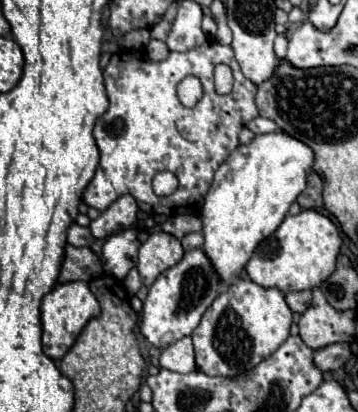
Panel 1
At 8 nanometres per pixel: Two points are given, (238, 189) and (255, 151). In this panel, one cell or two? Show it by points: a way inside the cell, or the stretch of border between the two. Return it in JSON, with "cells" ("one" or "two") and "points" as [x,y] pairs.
{"cells":"one","points":[[242,178]]}

